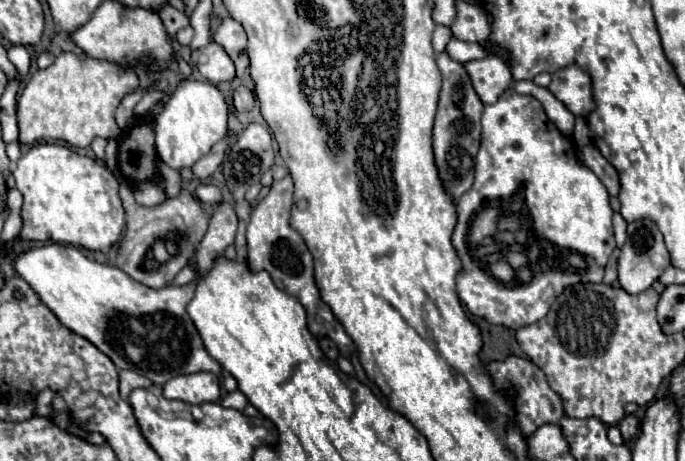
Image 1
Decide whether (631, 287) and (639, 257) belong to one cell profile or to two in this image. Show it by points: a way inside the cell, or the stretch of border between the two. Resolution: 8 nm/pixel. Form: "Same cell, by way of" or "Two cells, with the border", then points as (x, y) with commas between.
Same cell, by way of (637, 272)

